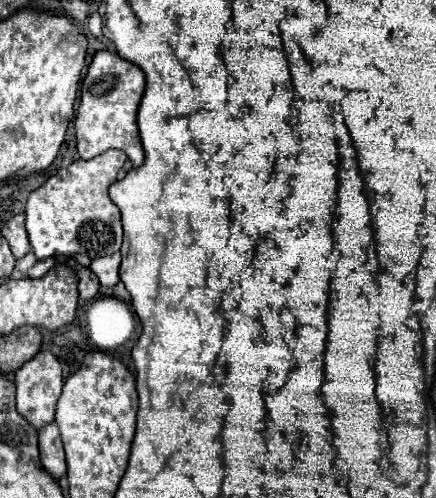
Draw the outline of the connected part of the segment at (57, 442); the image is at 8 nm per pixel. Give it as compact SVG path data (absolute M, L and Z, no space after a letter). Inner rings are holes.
M50 423L46 427L42 427L38 431L38 443L40 443L40 457L42 457L42 465L44 469L60 479L66 473L66 457L64 457L64 449L62 449L62 437L58 431L56 423Z

